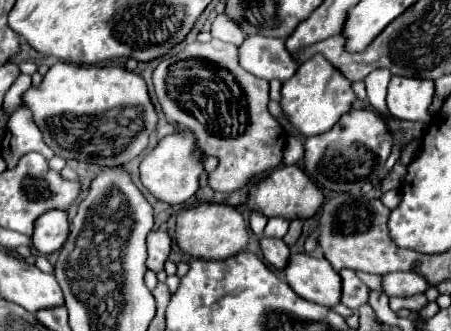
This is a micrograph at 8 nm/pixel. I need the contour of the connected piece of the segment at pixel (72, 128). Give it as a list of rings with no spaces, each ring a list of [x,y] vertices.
[[[55,62],[43,76],[43,82],[39,86],[31,86],[21,100],[23,106],[33,112],[33,120],[43,134],[43,142],[47,142],[47,146],[51,146],[51,150],[65,160],[75,158],[99,166],[127,164],[145,150],[149,136],[157,126],[157,114],[149,100],[145,80],[119,66],[79,66]]]

